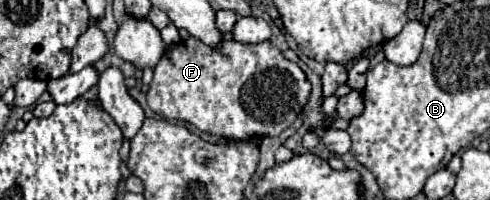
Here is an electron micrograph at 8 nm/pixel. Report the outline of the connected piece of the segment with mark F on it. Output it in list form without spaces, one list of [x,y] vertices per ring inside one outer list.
[[[189,37],[177,43],[173,51],[165,51],[161,63],[157,63],[147,103],[169,121],[187,121],[199,131],[225,139],[249,139],[253,135],[275,137],[291,127],[309,95],[311,83],[305,81],[303,69],[285,59],[271,41],[243,45],[223,39],[219,49],[213,49]]]

